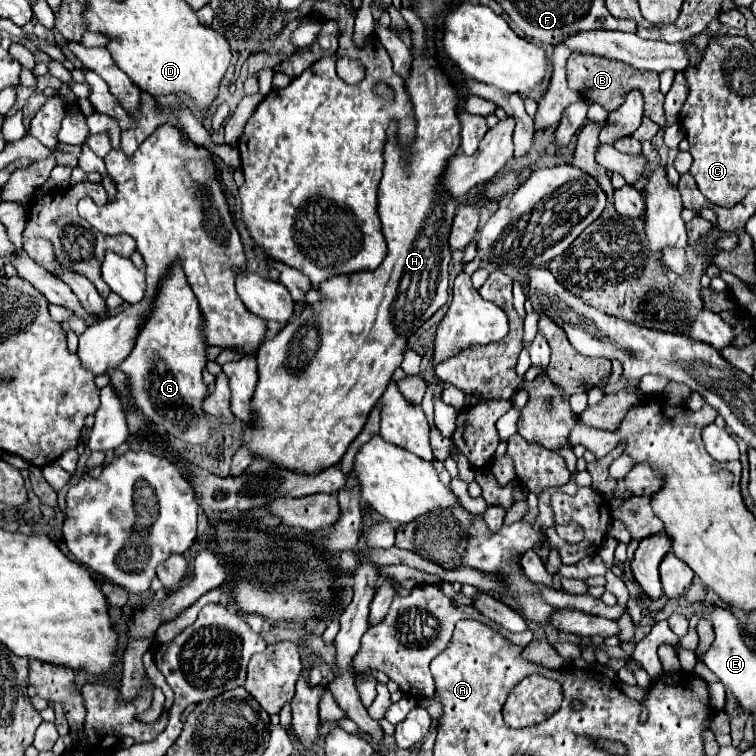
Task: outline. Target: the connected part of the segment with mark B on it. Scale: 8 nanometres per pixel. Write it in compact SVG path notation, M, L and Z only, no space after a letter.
M571 54L567 58L567 82L569 88L577 90L583 98L601 104L607 112L617 110L623 100L625 94L629 90L641 90L643 98L645 98L645 116L651 118L653 122L643 122L637 130L635 130L635 138L649 140L653 138L653 134L657 134L659 126L665 128L665 116L663 116L663 94L659 90L659 74L655 72L643 72L643 70L635 70L629 64L619 64L619 60L607 60L607 58L597 58L597 56L583 56L583 54Z

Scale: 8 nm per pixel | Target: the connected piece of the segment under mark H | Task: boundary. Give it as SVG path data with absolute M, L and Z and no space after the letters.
M431 36L427 40L427 54L421 56L413 52L411 78L405 80L405 86L417 118L417 138L411 146L411 158L405 158L393 140L395 126L389 128L385 170L379 184L379 218L389 248L385 260L375 270L343 274L321 282L319 292L323 294L323 300L311 304L299 318L283 326L275 338L263 340L257 350L259 382L255 396L251 398L253 420L243 432L243 442L257 458L291 472L315 476L323 468L341 462L349 444L363 430L371 408L381 398L395 368L401 364L409 334L447 302L447 266L451 260L447 238L457 202L439 186L439 176L443 174L447 160L459 148L461 124L457 106L461 96L437 68Z

